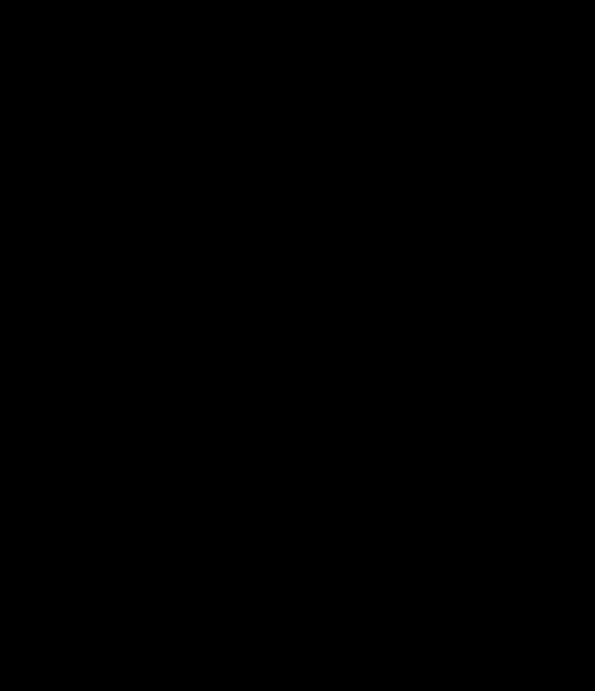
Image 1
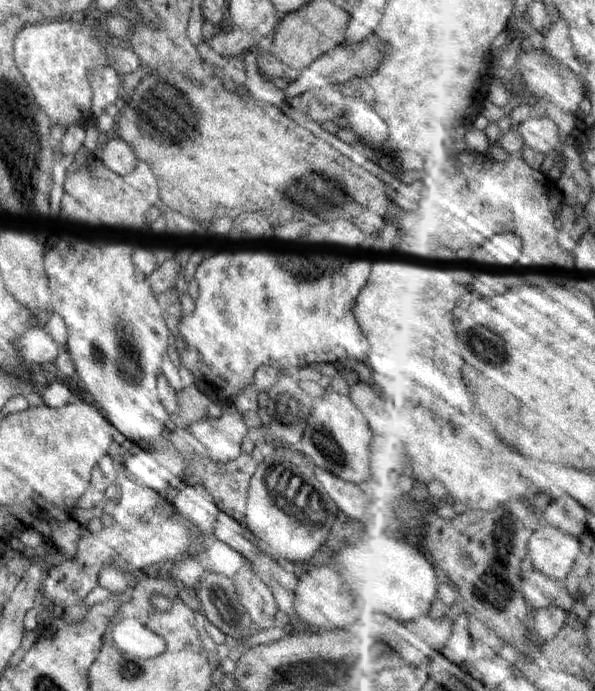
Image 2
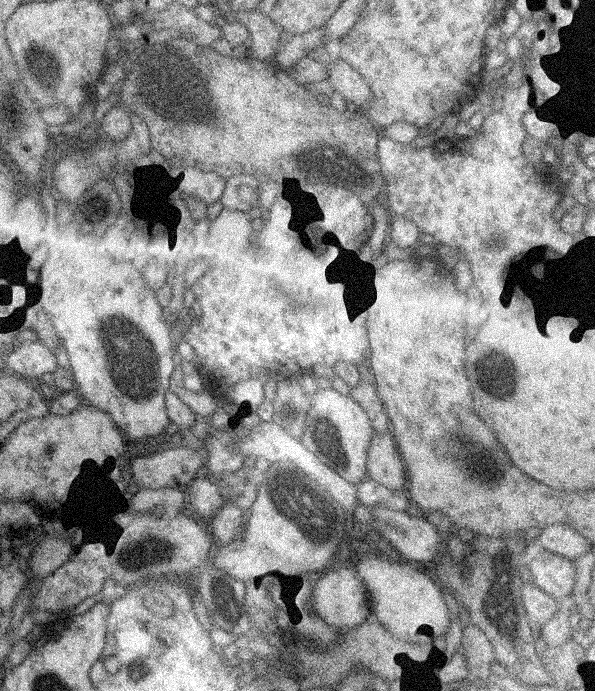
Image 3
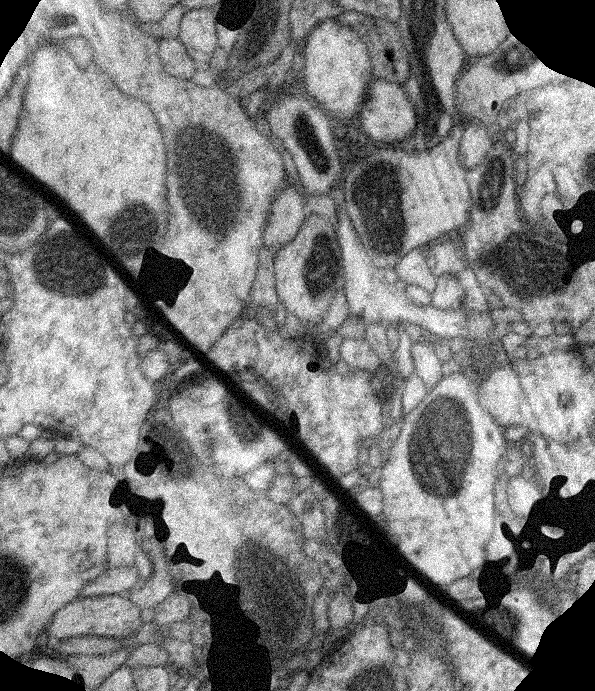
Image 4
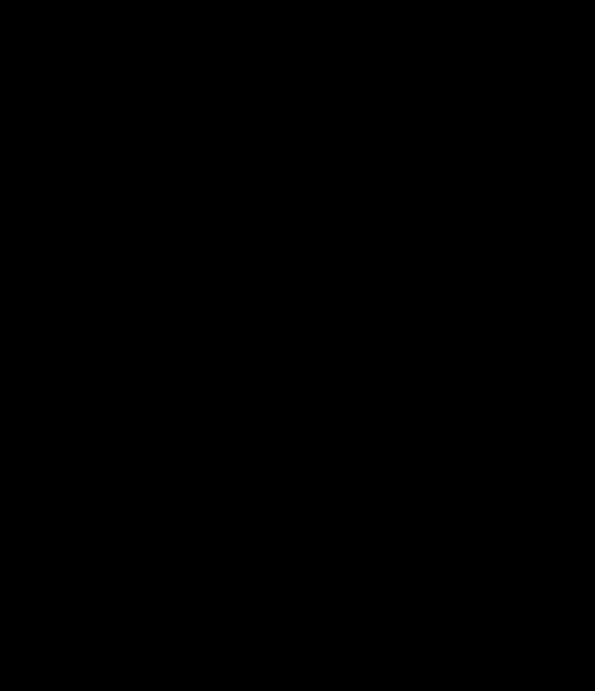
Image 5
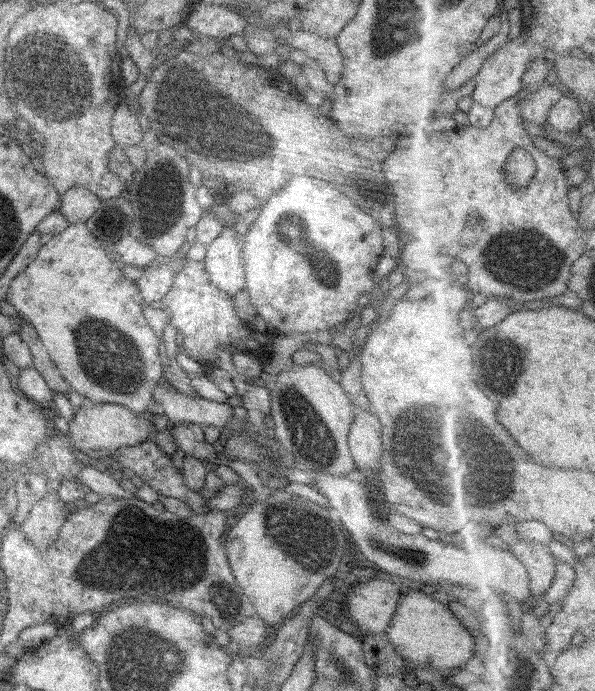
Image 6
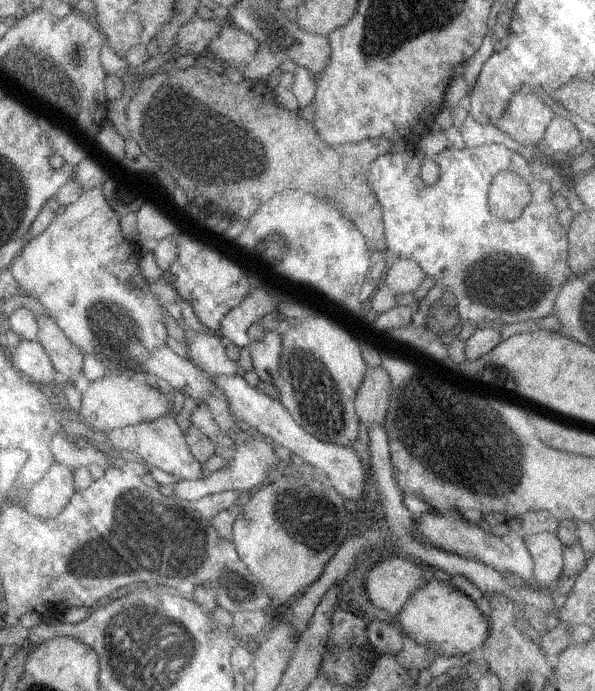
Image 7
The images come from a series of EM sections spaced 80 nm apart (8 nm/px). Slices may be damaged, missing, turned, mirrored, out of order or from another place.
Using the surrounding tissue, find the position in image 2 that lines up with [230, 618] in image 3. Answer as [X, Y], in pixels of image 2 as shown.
[224, 616]

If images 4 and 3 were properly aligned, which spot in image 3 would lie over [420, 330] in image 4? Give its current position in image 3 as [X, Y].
[205, 440]

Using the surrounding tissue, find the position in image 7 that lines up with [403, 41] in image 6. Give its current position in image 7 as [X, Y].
[397, 40]

